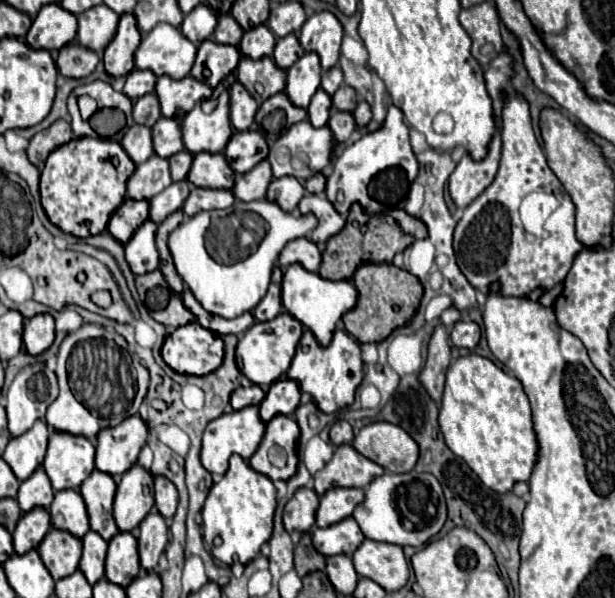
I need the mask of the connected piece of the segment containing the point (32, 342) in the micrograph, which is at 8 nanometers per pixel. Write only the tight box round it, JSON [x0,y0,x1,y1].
[23,315,53,357]

